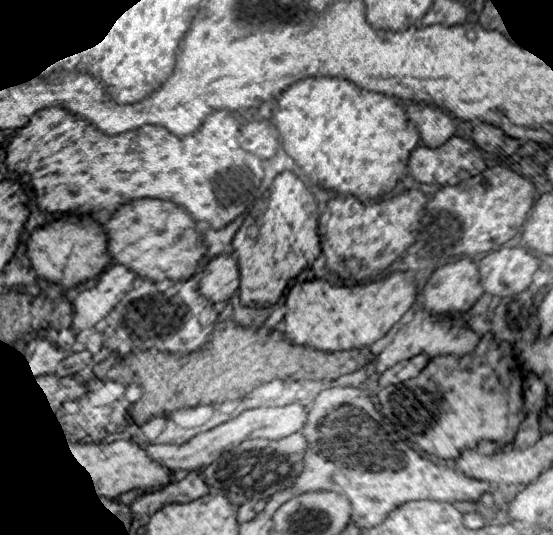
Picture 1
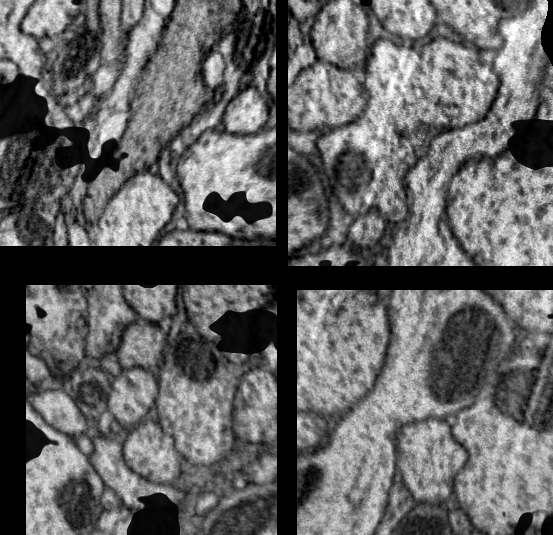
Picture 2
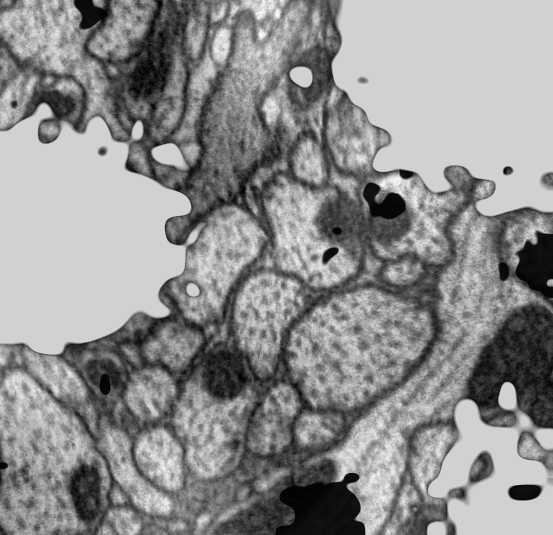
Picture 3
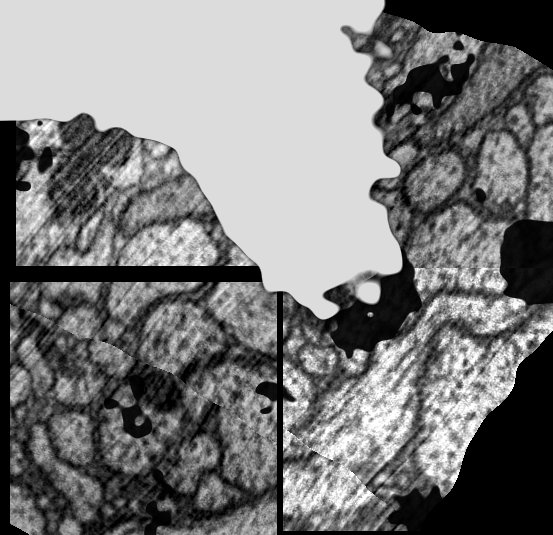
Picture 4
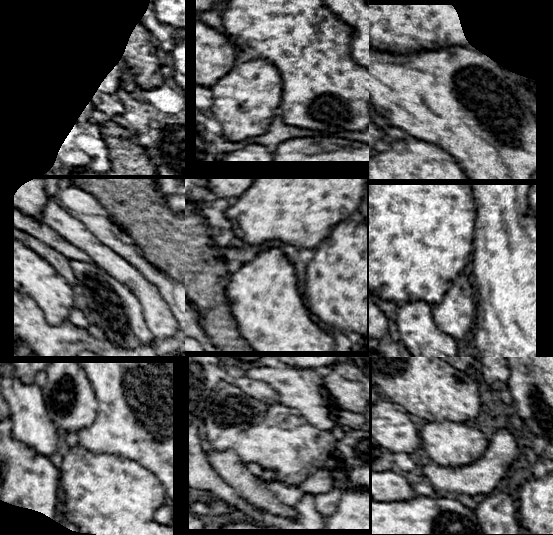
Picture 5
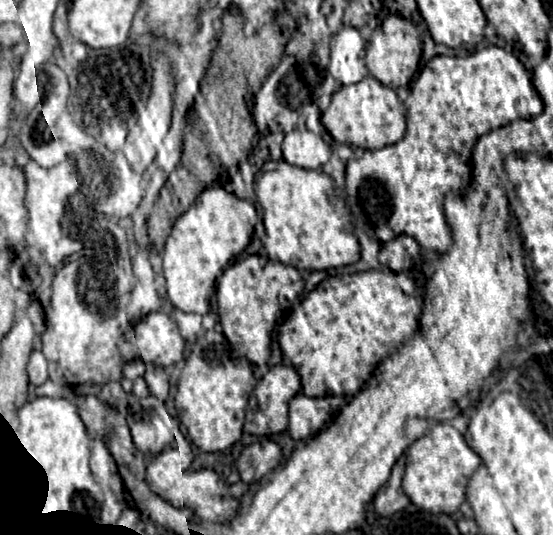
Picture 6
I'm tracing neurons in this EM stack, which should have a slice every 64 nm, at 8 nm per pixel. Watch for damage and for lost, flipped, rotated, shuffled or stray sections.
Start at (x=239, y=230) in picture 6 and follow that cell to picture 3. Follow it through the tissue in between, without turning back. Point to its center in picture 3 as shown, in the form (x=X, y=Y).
(x=217, y=250)

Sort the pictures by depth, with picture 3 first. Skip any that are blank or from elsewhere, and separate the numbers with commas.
3, 2, 5, 1, 4, 6

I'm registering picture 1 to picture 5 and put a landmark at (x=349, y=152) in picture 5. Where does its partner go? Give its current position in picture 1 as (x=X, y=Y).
(x=275, y=197)

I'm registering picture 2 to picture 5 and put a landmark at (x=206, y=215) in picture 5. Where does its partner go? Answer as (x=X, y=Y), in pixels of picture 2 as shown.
(x=200, y=118)

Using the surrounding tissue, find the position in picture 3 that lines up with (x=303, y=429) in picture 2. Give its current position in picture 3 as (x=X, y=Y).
(x=321, y=428)

